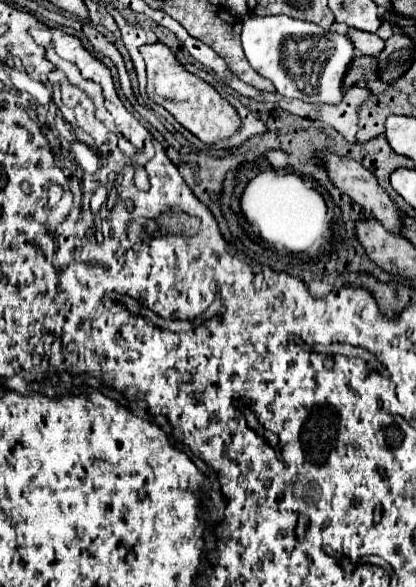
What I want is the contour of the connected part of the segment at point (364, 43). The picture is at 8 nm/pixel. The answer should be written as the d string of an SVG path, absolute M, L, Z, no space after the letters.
M349 30L347 36L353 40L357 54L379 56L379 52L383 52L383 48L385 48L385 42L377 34L367 34L361 30Z

